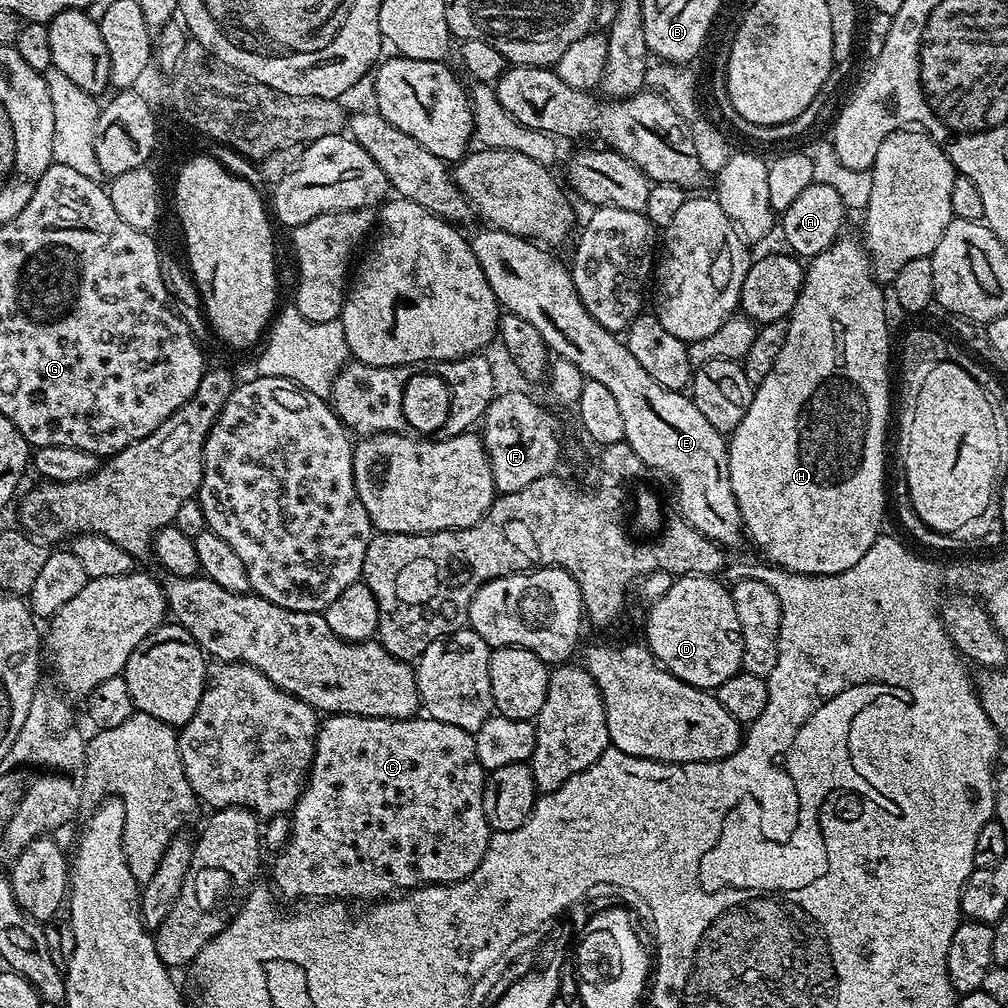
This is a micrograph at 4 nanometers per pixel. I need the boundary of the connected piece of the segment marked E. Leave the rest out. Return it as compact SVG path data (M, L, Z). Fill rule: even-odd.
M484 226L481 232L471 233L470 243L474 250L474 258L478 258L478 264L482 266L482 272L486 274L486 280L490 282L490 290L494 290L494 298L500 304L505 313L526 318L538 334L542 334L545 348L551 350L559 359L574 362L578 366L581 377L602 382L607 386L610 394L618 402L622 413L622 426L624 438L634 450L634 454L644 463L645 469L661 472L672 479L676 487L675 511L698 534L710 538L716 544L731 550L739 542L740 536L745 535L744 519L738 510L738 502L734 498L734 486L730 486L730 470L728 469L728 440L725 433L714 430L710 421L702 415L702 410L694 406L691 395L683 391L675 392L666 386L658 386L646 370L630 354L627 343L617 333L606 330L582 306L582 298L578 298L578 290L572 281L572 273L563 264L551 256L547 247L531 240L523 240L509 232L503 232L500 228Z

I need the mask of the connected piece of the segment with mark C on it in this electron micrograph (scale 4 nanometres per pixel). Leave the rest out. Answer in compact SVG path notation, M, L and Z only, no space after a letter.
M328 714L319 721L312 767L304 791L296 799L296 807L290 813L292 833L289 834L284 849L277 854L276 861L272 864L270 884L277 897L285 896L288 900L296 900L299 896L316 896L315 898L320 900L379 902L401 890L411 890L425 884L453 884L474 874L474 870L478 870L488 849L490 829L486 822L486 814L482 810L486 770L478 762L476 737L473 733L462 730L458 726L450 726L446 722L438 722L431 718L420 719L391 720L373 716Z

